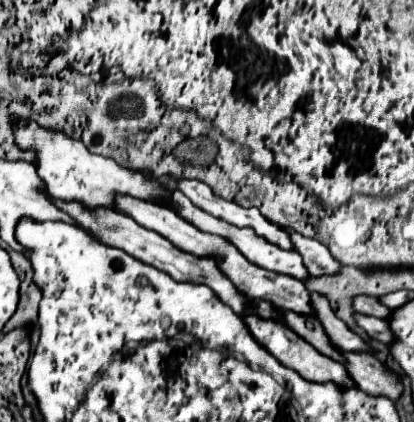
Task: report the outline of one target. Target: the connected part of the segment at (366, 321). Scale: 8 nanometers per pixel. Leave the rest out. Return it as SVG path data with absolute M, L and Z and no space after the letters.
M356 312L356 324L374 340L378 342L384 342L384 344L390 344L394 340L390 328L388 328L388 322L382 320L382 318L374 318L374 316L366 316L366 314L358 314Z

